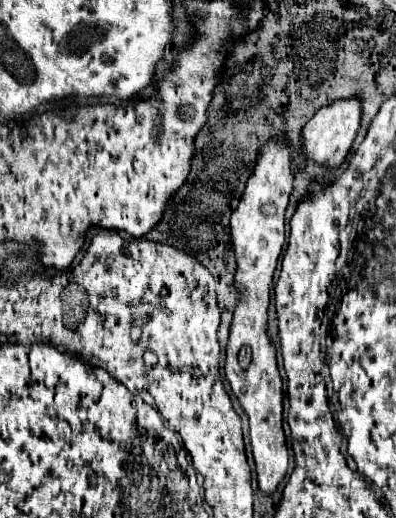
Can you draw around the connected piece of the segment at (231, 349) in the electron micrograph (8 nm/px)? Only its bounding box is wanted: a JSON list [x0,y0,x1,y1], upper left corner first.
[224,139,294,493]

